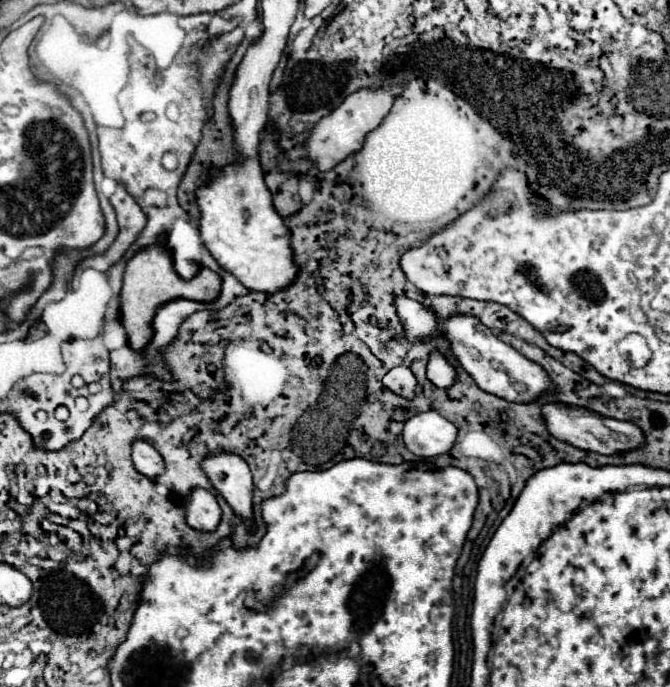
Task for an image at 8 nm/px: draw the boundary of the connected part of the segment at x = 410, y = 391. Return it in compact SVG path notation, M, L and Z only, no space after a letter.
M394 367L392 371L386 373L386 377L382 379L384 385L394 391L396 395L402 395L406 399L414 397L414 387L416 387L416 377L412 375L410 369L406 367Z

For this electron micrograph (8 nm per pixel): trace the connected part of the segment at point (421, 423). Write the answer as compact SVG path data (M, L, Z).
M436 411L418 413L404 423L404 443L418 457L436 457L452 449L458 429Z

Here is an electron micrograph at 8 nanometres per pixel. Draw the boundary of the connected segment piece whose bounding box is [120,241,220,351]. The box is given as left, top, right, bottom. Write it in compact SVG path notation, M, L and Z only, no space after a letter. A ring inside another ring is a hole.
M162 241L146 247L146 249L140 249L126 263L124 285L120 291L120 301L122 301L120 311L122 311L122 321L124 321L124 329L128 333L130 347L140 351L152 339L152 317L154 317L154 311L158 305L178 299L178 297L194 299L194 301L214 301L218 295L220 295L220 277L214 271L210 271L208 267L202 267L196 277L186 281L186 279L178 277L178 273L174 271L172 255Z

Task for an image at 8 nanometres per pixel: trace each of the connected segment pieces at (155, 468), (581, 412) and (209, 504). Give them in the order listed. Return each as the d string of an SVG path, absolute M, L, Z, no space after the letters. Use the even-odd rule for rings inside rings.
M136 439L132 443L132 463L134 469L150 479L158 477L164 473L164 465L162 465L162 455L144 439Z
M546 403L540 407L540 413L542 413L546 429L550 431L552 437L556 437L564 443L570 443L578 449L594 451L600 455L614 455L618 451L628 451L628 449L636 449L636 447L644 445L642 429L630 421L610 419L610 417L598 415L590 409L582 409L582 407L574 407L574 405L562 405L562 403Z
M192 489L186 505L186 521L194 529L214 531L220 523L220 505L208 489Z

